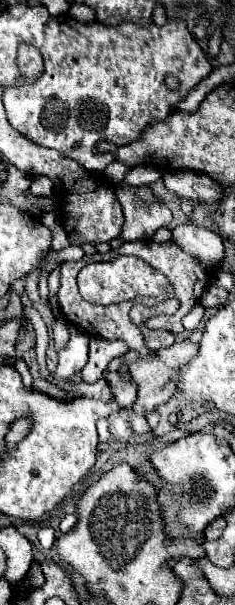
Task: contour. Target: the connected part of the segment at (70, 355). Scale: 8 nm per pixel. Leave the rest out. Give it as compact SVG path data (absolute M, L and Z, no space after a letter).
M70 326L70 342L58 352L58 368L54 372L56 380L72 380L88 361L88 336L82 328Z

